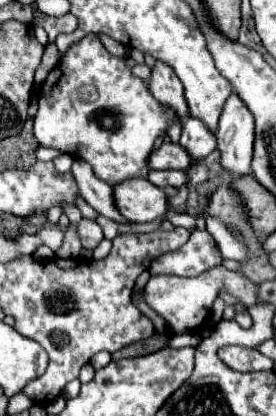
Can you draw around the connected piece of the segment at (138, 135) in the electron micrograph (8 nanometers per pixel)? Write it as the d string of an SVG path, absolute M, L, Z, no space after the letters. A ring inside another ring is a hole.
M89 34L83 40L69 46L69 50L57 62L57 66L49 72L47 80L39 86L37 96L39 112L35 116L35 138L39 146L55 148L89 162L93 172L111 186L135 176L147 178L149 170L145 168L145 160L151 154L155 140L167 134L169 122L181 122L173 108L157 102L143 78L133 76L127 60L111 56L95 34Z

